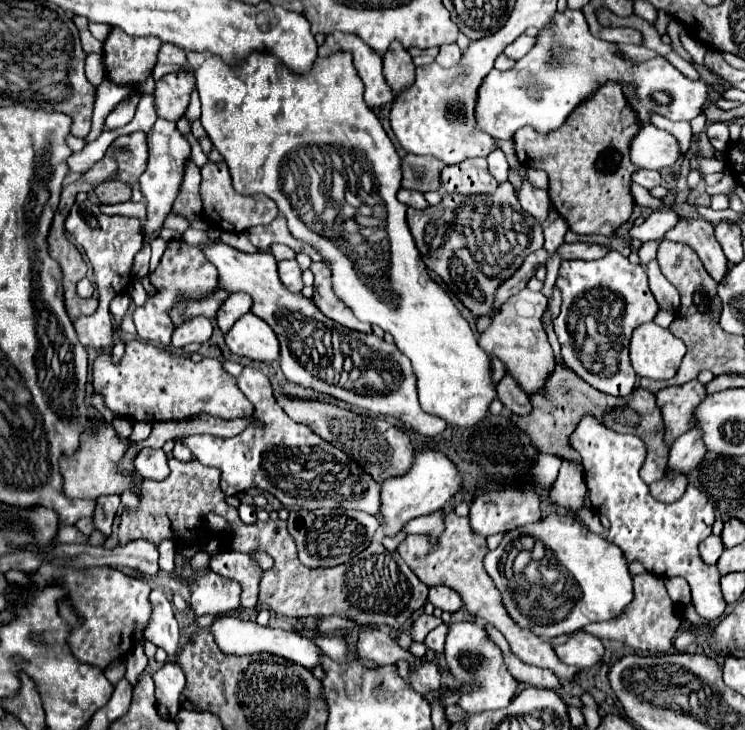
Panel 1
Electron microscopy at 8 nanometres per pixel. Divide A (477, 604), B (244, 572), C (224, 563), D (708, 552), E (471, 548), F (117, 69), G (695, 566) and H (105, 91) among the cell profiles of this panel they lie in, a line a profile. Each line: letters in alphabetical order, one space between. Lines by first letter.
A E
B C
D
F
G
H

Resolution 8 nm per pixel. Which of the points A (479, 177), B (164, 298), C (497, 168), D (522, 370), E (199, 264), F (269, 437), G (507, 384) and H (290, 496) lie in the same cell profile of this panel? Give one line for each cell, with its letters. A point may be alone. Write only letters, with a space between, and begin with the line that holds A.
A
B E
C
D
F H
G

